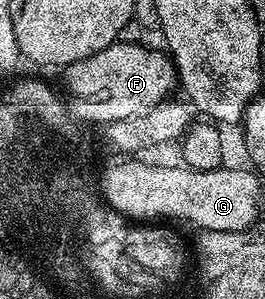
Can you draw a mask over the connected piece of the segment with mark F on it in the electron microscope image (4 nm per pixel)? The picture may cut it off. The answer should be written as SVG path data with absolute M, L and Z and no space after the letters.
M142 42L110 43L101 53L93 53L62 68L61 75L71 111L84 124L106 125L125 121L125 117L137 117L164 102L177 87L177 72L170 54Z

